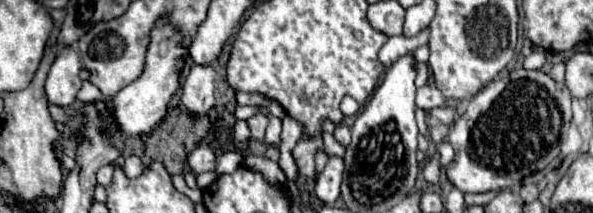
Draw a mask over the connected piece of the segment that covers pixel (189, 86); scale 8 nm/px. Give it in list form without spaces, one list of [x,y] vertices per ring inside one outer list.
[[[192,65],[190,75],[182,85],[182,103],[188,111],[202,115],[214,107],[216,65]]]

